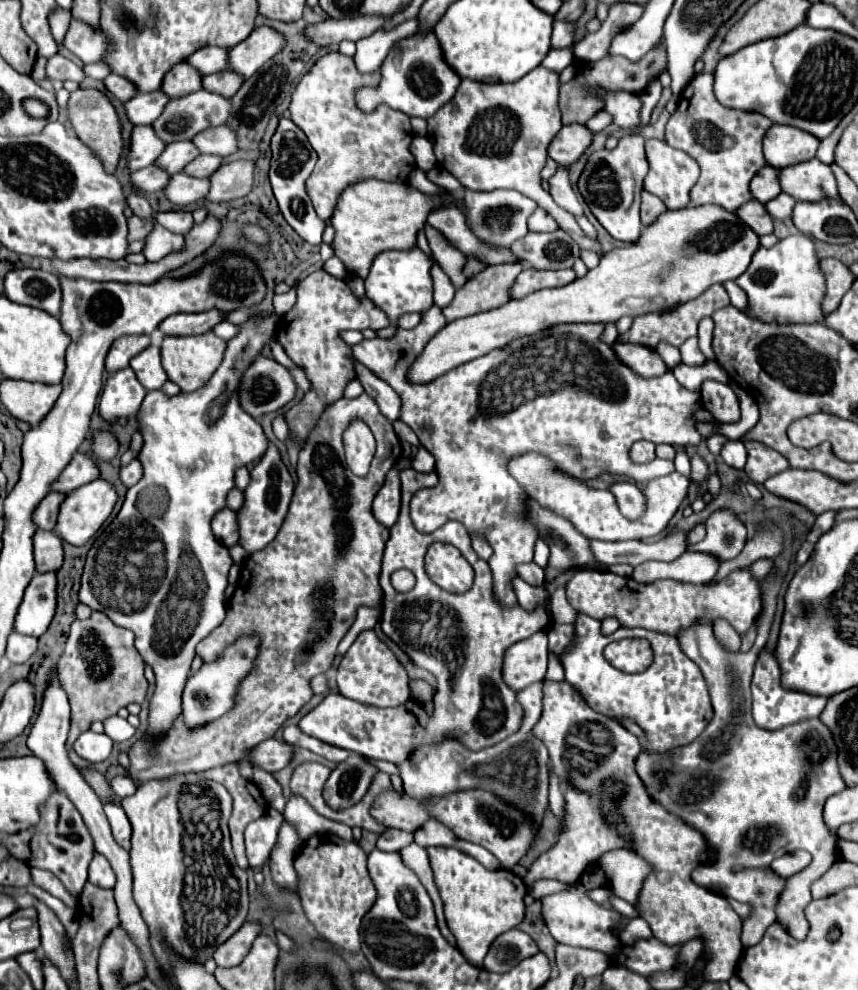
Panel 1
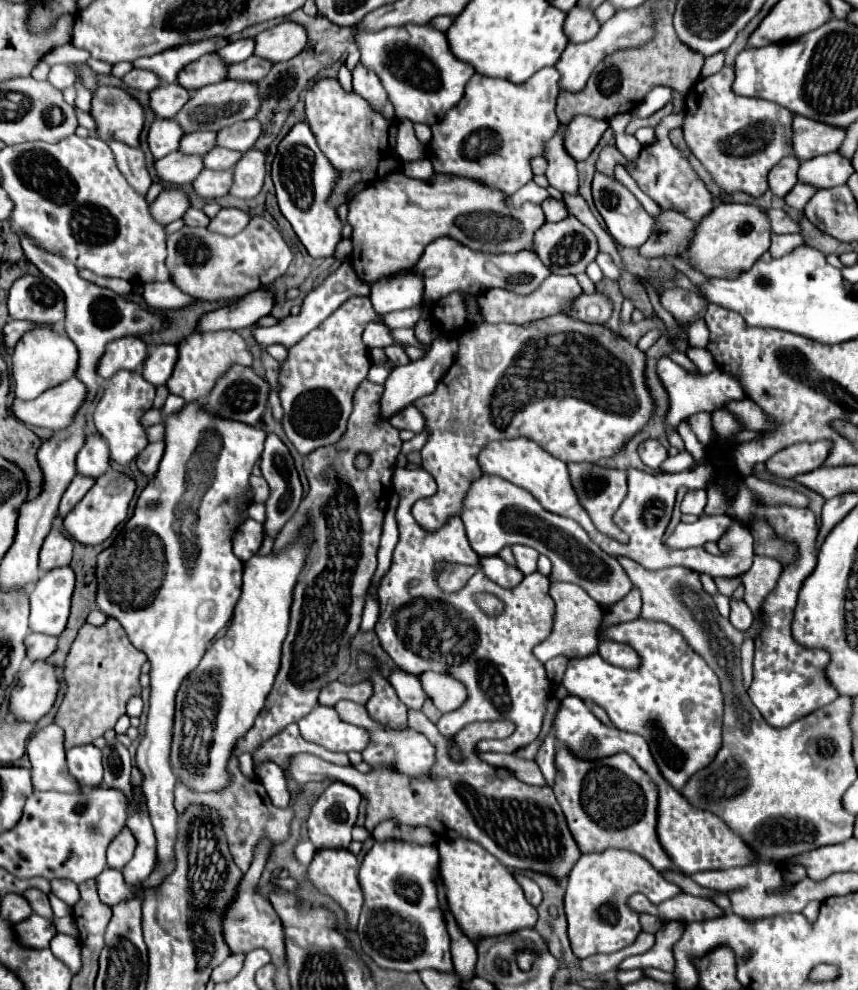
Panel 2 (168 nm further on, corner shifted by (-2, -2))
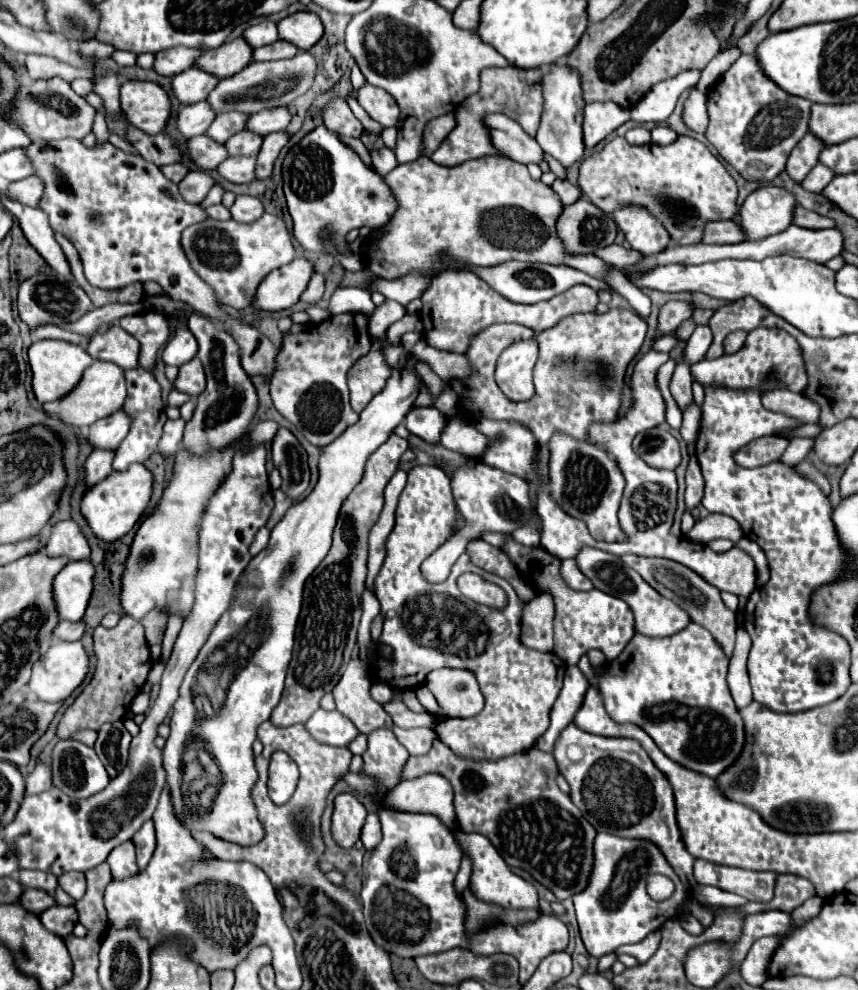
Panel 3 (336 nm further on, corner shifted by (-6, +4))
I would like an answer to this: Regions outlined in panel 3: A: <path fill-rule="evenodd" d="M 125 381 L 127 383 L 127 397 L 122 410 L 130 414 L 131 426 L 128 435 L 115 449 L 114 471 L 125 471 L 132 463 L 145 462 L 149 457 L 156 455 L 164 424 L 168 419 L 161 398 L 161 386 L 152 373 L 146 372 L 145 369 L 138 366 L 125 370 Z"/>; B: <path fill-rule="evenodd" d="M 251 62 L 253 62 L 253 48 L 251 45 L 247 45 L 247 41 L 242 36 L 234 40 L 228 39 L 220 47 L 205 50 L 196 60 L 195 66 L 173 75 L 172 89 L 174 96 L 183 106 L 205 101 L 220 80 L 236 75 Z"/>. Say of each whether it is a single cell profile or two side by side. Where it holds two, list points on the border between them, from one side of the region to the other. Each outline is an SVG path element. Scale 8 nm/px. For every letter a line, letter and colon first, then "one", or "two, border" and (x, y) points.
A: one
B: two, border (194, 66), (215, 74), (221, 79)

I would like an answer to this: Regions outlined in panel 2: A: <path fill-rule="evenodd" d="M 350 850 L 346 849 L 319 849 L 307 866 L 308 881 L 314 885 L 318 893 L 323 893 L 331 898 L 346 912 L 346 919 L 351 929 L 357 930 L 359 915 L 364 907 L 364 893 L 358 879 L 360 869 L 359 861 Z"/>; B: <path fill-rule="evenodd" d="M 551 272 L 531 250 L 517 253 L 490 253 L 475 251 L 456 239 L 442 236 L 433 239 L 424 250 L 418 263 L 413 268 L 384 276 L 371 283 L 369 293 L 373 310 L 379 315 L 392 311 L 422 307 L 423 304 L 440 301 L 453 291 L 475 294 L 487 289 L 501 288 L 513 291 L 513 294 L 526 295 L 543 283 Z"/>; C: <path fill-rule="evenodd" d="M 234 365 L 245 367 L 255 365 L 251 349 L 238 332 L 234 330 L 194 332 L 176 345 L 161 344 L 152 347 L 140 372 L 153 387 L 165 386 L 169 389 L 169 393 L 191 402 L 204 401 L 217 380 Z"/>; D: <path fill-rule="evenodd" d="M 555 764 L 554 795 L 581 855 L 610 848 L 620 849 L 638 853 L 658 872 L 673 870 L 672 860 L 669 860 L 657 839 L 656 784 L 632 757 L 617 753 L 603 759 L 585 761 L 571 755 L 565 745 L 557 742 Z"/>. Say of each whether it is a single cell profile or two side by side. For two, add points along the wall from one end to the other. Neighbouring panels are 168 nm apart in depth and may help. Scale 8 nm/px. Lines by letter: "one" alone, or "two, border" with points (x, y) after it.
A: one
B: two, border (412, 269), (423, 281), (424, 303)
C: two, border (176, 345), (176, 360), (165, 386)
D: one

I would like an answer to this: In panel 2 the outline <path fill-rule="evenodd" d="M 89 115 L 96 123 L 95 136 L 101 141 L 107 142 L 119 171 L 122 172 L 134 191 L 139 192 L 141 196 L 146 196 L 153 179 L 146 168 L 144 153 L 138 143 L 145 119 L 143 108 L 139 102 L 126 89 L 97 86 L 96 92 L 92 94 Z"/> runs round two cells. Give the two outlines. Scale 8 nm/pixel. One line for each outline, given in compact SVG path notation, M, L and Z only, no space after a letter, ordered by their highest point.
M97 86L92 94L89 115L96 123L95 136L101 141L120 140L128 147L139 148L138 138L143 130L145 114L139 102L126 89Z
M109 140L107 145L113 153L119 171L122 172L132 189L139 192L139 195L146 196L153 179L146 168L142 150L128 147L120 140Z

